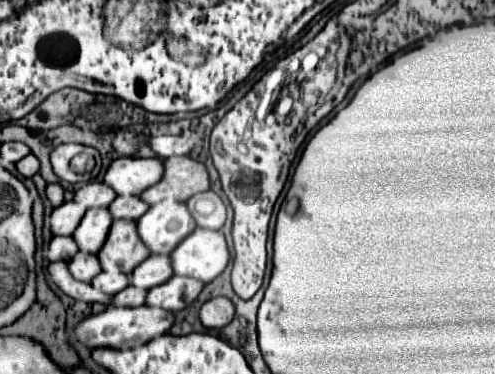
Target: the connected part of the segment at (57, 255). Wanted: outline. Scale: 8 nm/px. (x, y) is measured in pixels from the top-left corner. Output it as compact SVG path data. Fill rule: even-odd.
M54 237L48 245L48 261L70 261L78 253L72 237Z

